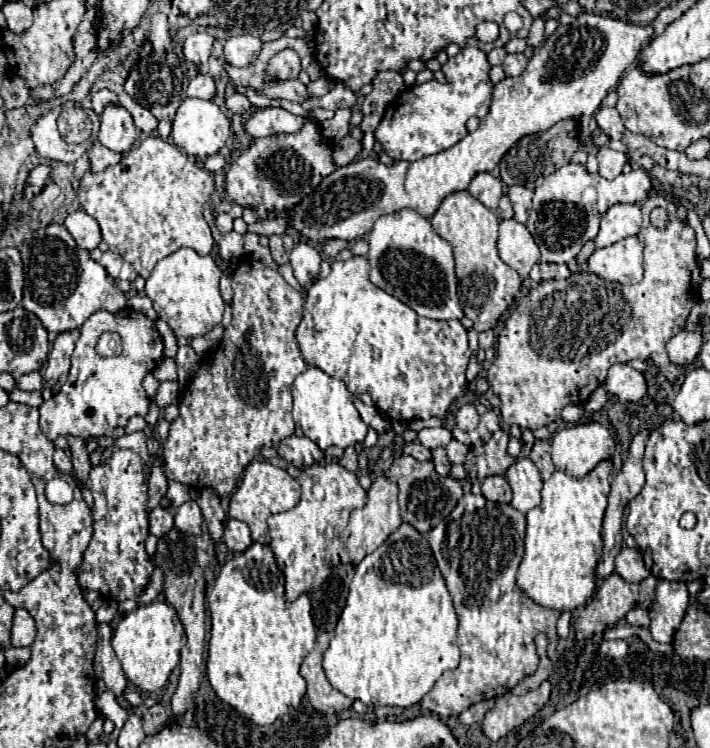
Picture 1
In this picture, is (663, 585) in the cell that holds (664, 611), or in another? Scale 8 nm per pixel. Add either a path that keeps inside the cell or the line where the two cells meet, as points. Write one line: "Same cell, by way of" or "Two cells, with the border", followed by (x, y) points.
Same cell, by way of (662, 598)

